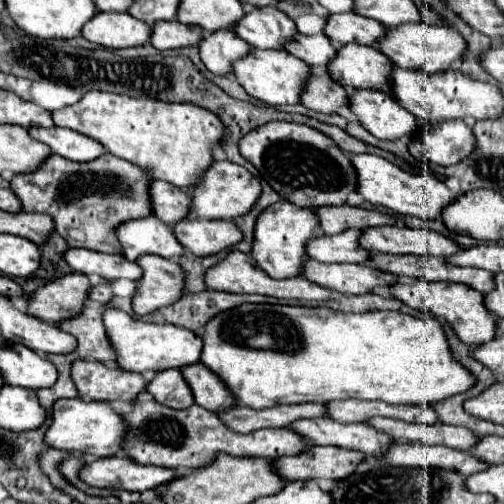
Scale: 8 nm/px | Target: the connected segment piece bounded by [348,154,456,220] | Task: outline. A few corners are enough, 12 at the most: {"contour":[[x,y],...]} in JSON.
{"contour":[[350,154],[356,192],[374,206],[432,220],[456,198],[434,176]]}

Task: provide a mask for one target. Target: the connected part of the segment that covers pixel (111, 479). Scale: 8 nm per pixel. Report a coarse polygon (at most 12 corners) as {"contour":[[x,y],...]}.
{"contour":[[124,454],[86,464],[80,480],[94,488],[144,492],[178,474],[142,466]]}

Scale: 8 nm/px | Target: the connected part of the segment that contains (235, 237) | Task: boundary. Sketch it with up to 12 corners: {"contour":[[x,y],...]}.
{"contour":[[184,218],[178,242],[196,256],[240,242],[230,220]]}

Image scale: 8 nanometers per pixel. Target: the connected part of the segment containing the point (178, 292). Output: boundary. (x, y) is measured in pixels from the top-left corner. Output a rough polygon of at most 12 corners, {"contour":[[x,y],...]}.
{"contour":[[146,254],[134,314],[152,314],[182,296],[176,260]]}

